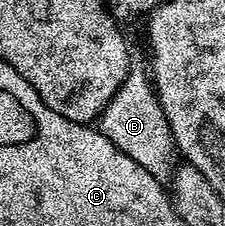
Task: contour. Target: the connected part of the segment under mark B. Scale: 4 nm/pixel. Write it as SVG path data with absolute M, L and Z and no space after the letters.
M137 66L130 67L123 86L101 112L99 130L116 148L123 150L127 158L135 158L135 162L139 162L139 166L143 166L143 170L150 172L156 180L165 182L170 179L179 153L146 69L144 72Z

